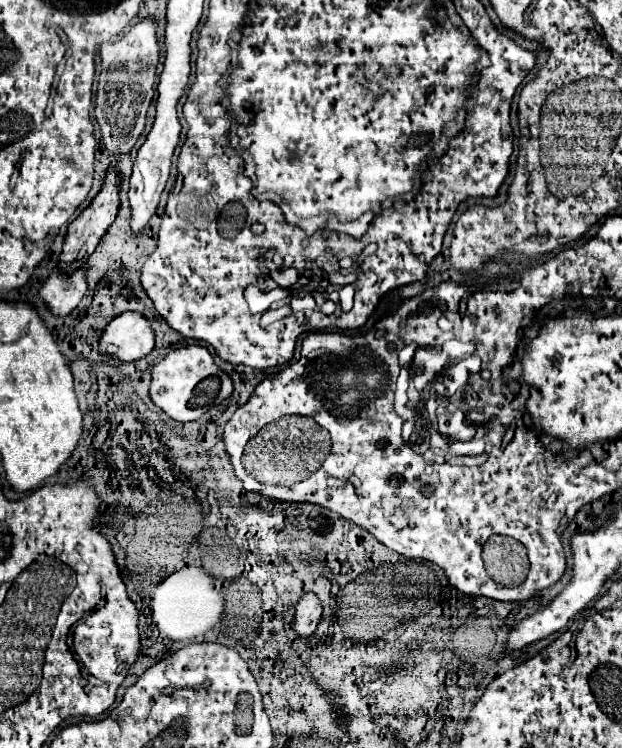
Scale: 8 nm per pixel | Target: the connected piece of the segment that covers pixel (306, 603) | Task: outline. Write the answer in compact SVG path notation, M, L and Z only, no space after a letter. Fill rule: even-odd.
M305 593L295 605L295 621L293 621L295 635L301 639L307 639L309 635L313 635L321 619L321 611L323 609L319 599L313 593Z

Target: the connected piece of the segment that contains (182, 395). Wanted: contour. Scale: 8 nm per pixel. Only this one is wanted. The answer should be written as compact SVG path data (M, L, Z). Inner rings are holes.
M187 345L187 347L181 347L181 349L175 349L171 351L161 363L157 363L151 371L151 387L149 387L149 395L151 395L151 401L167 415L171 417L173 421L177 423L187 423L187 421L197 421L209 407L201 407L201 409L189 409L189 399L193 395L193 389L199 381L207 379L207 377L217 377L221 381L221 389L217 393L217 399L215 399L215 405L221 403L223 399L227 399L231 393L233 393L233 383L231 383L231 377L221 371L215 361L213 361L213 355L201 347L201 345Z

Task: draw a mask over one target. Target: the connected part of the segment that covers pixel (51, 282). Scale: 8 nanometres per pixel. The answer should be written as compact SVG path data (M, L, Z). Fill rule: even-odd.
M77 269L77 273L73 275L53 271L39 289L39 297L43 299L45 307L57 317L69 315L85 297L85 293L87 293L85 269Z

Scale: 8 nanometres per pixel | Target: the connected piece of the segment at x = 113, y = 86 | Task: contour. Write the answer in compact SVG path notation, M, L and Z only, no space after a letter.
M145 17L143 21L135 23L123 35L123 39L101 45L99 55L101 55L101 75L95 95L95 121L101 129L103 151L119 159L121 155L131 153L133 145L143 133L147 109L155 95L153 91L155 73L151 73L151 69L157 67L161 57L161 49L157 45L157 21Z

